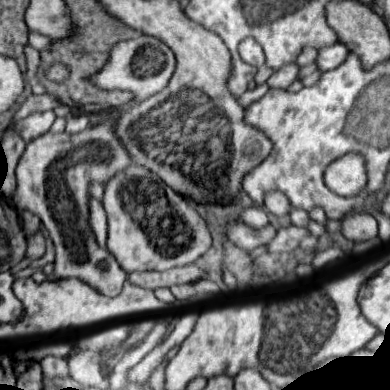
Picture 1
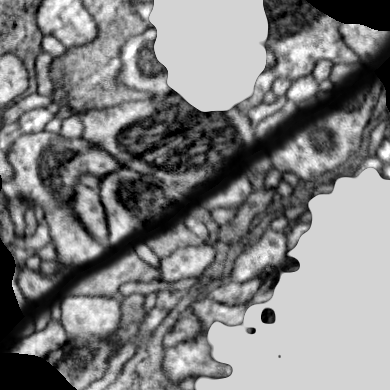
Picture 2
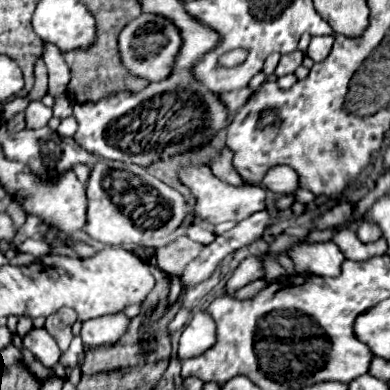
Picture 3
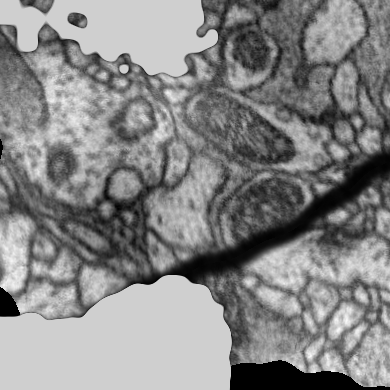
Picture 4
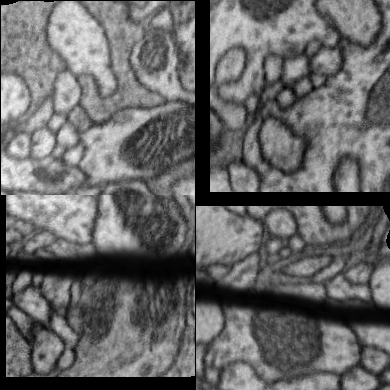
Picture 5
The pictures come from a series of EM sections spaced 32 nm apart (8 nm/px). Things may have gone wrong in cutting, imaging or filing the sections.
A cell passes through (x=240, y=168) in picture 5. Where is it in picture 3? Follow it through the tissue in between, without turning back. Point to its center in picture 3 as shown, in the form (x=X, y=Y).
(x=223, y=171)

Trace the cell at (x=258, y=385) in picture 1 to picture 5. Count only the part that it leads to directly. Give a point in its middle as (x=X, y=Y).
(x=239, y=380)

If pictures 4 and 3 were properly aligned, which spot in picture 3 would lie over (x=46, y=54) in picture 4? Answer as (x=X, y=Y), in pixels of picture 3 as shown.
(x=347, y=45)

